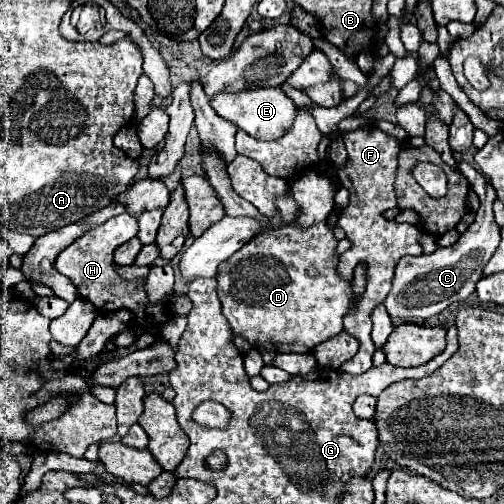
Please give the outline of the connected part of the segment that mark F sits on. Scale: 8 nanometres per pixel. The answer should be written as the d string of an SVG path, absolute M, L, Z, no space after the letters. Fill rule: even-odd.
M361 127L357 131L345 133L343 135L349 159L345 169L339 173L339 181L345 189L349 189L349 205L341 211L337 227L341 227L351 241L351 247L341 255L339 263L339 275L345 279L351 287L353 293L353 269L357 265L365 265L365 291L361 295L351 295L351 305L349 311L343 317L343 329L353 335L361 345L359 351L345 361L339 369L343 373L365 373L371 367L371 357L375 353L375 343L371 339L371 311L377 303L381 303L389 287L393 283L393 269L397 261L405 255L423 255L423 245L421 245L421 229L415 225L397 225L395 221L383 219L383 211L391 209L397 205L395 191L393 191L393 181L395 181L395 171L397 171L397 155L399 155L399 143L395 137L385 135L377 127Z

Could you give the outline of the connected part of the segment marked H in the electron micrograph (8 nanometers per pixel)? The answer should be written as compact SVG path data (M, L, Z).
M117 215L117 217L111 217L109 221L105 221L103 225L83 233L77 241L73 241L73 245L69 245L67 249L63 249L59 255L57 255L57 261L55 261L55 267L59 273L67 275L79 295L83 299L87 299L89 303L93 303L97 309L105 309L105 311L117 311L117 309L129 309L135 313L135 321L133 325L137 327L151 327L151 325L159 325L159 323L165 323L167 317L169 317L169 303L157 303L155 307L149 305L147 301L147 295L145 295L145 289L143 289L143 283L145 281L125 281L121 279L115 271L113 271L113 249L129 239L133 239L137 235L137 217L133 215Z

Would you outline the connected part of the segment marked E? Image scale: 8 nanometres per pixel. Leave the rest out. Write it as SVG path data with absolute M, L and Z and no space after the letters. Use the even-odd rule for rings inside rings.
M265 87L265 89L251 89L251 91L239 91L239 93L219 93L211 99L213 109L223 119L235 123L239 129L247 131L251 137L261 141L273 141L277 137L283 137L283 133L289 131L289 125L293 125L297 117L295 103L283 93L281 87Z

